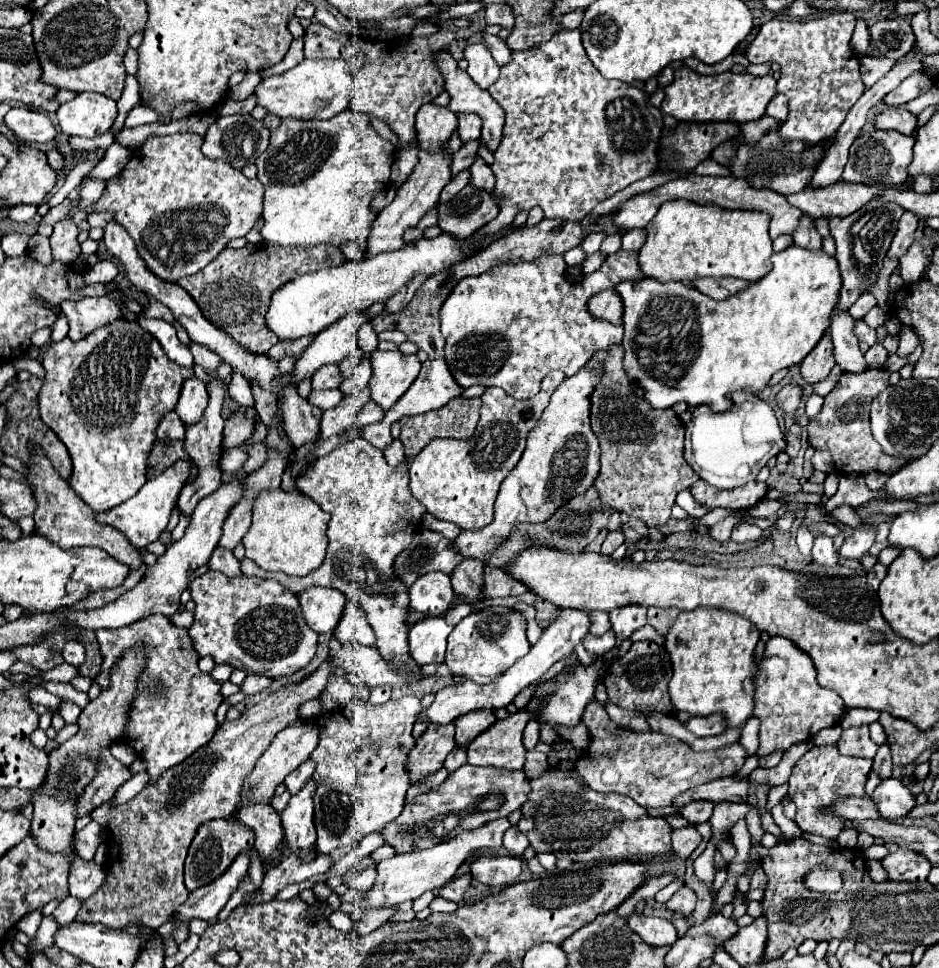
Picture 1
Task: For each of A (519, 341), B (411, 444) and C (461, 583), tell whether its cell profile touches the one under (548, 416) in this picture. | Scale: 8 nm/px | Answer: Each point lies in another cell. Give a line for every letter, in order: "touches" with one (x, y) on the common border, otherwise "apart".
A: touches (577, 371)
B: apart
C: touches (475, 557)

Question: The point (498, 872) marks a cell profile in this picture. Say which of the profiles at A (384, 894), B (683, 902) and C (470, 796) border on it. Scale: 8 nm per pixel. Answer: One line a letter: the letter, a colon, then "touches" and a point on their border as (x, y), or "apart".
A: touches (486, 851)
B: apart
C: apart

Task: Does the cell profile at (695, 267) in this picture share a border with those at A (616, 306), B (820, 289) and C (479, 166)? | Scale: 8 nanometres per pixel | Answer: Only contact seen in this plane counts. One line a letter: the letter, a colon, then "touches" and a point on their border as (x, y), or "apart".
A: apart
B: touches (665, 283)
C: apart

